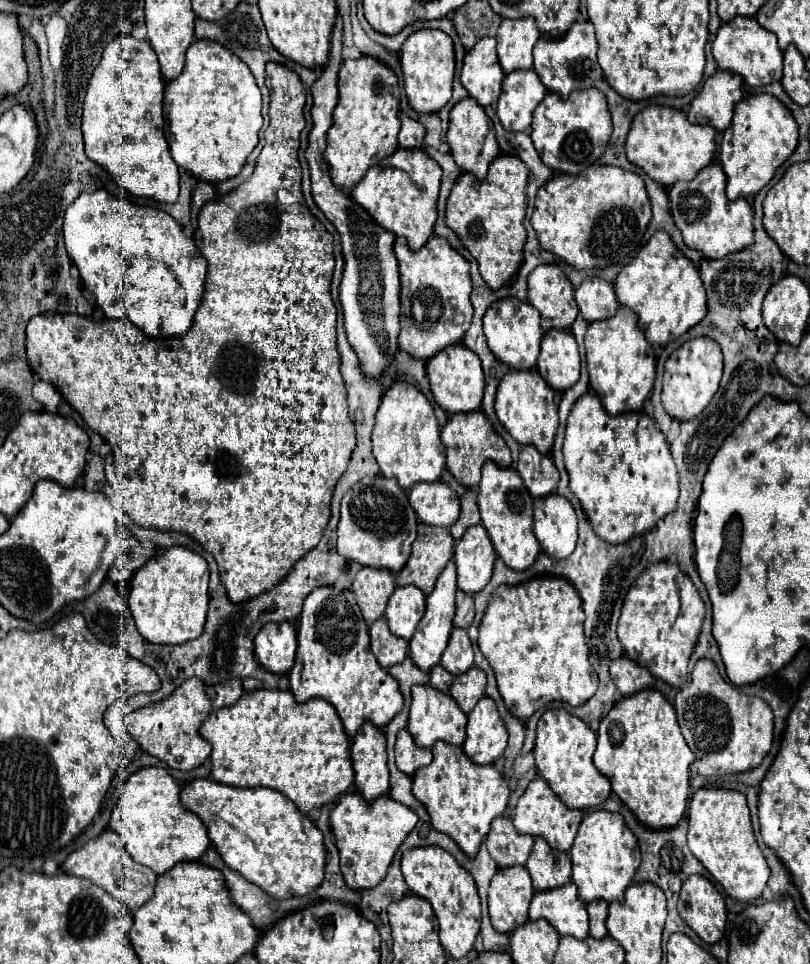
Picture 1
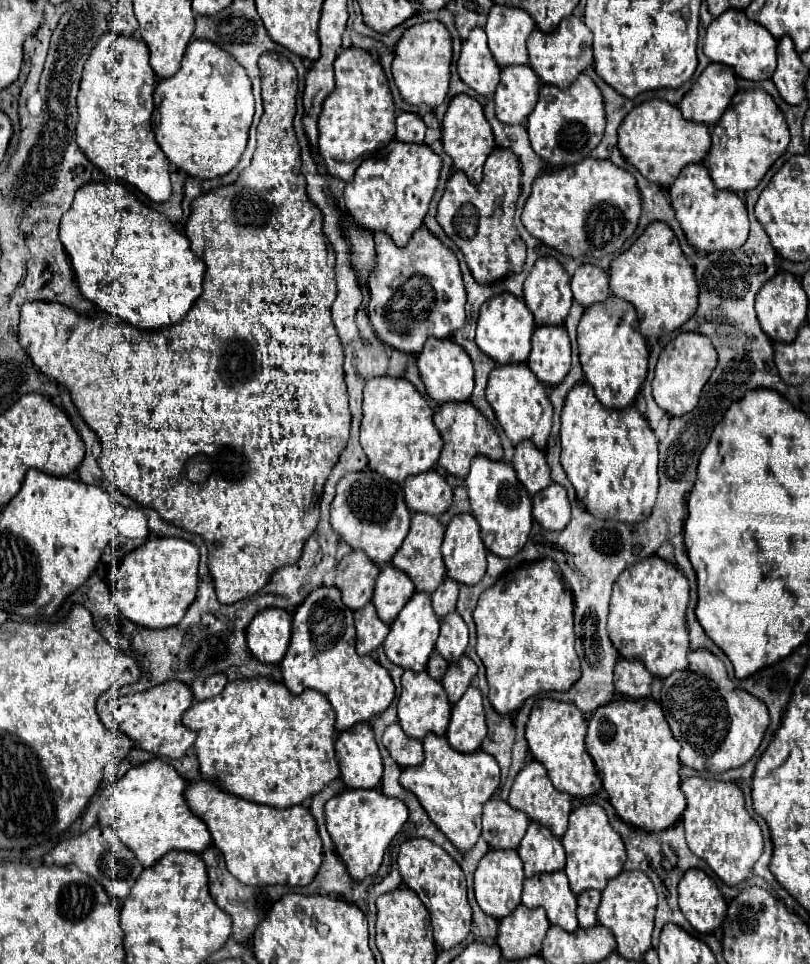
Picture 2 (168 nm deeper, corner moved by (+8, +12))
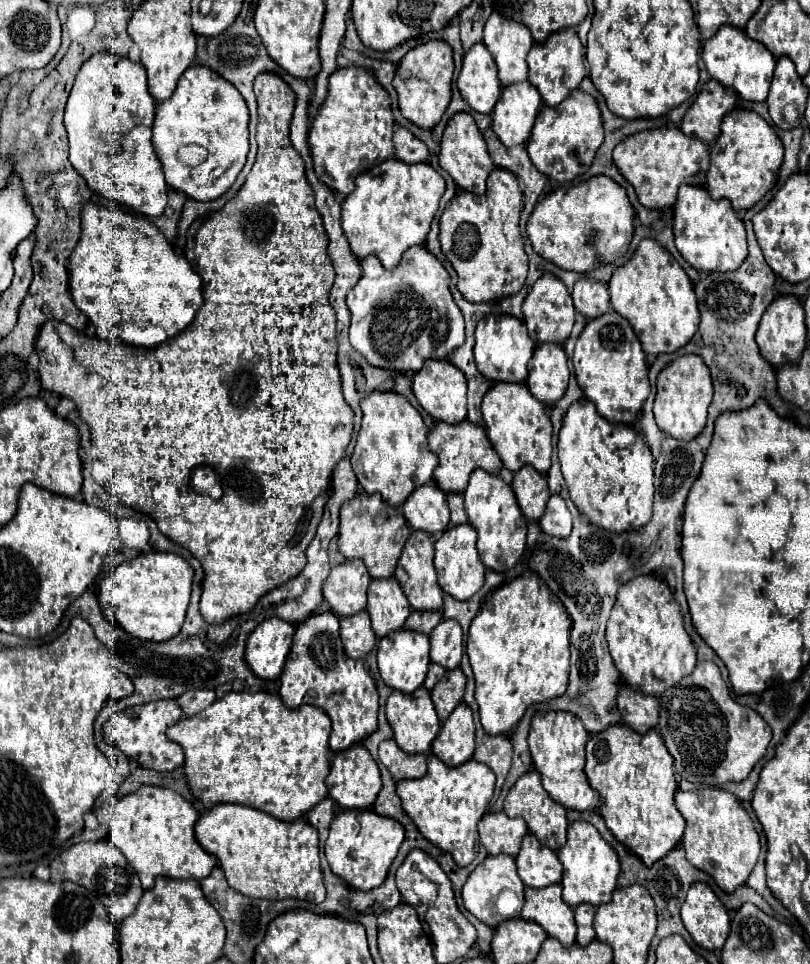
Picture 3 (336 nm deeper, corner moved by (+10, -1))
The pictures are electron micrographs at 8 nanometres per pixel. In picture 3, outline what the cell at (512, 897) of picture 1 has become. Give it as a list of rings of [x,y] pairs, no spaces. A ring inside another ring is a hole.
[[[486,856],[482,864],[472,870],[472,876],[466,880],[462,888],[462,900],[466,910],[476,916],[480,922],[496,928],[504,920],[518,918],[524,904],[524,884],[518,876],[516,862],[512,856]]]

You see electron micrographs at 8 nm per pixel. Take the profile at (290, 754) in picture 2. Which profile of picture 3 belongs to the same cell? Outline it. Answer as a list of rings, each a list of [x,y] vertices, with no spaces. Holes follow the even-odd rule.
[[[231,691],[210,704],[204,712],[178,720],[166,734],[172,742],[182,746],[186,756],[184,774],[188,778],[188,786],[204,808],[212,808],[216,804],[244,804],[268,812],[280,820],[296,820],[328,796],[326,776],[330,772],[330,718],[316,706],[292,710],[286,708],[278,696],[264,691]]]

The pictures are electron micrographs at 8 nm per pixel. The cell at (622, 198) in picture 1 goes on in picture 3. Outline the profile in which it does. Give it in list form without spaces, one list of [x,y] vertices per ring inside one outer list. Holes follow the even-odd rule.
[[[594,176],[544,196],[536,204],[526,230],[532,248],[542,258],[564,270],[590,272],[626,254],[634,230],[634,208],[620,184],[608,176]]]

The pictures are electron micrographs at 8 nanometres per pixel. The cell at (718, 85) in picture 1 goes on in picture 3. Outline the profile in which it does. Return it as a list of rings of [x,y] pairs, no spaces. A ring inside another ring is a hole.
[[[708,80],[696,96],[694,104],[686,110],[680,126],[682,132],[688,138],[712,144],[720,134],[720,122],[724,114],[734,110],[736,100],[738,94],[732,88],[726,88],[716,80]]]

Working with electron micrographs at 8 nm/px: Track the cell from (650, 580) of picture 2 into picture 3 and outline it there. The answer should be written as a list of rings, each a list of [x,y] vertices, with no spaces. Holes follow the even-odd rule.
[[[636,576],[620,588],[606,624],[606,642],[624,682],[644,694],[660,696],[696,666],[696,646],[684,630],[680,606],[668,584],[654,576]]]

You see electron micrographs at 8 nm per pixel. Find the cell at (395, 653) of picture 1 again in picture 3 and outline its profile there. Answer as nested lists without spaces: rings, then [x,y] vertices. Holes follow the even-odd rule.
[[[362,610],[352,616],[340,616],[340,638],[350,658],[366,658],[376,644],[376,634],[370,628],[368,612]]]

